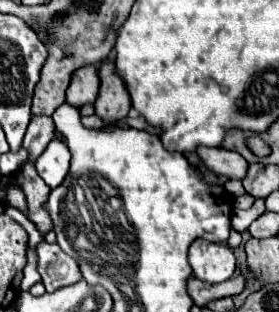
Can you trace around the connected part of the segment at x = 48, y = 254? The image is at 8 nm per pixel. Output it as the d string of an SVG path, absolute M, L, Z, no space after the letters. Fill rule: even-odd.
M41 242L35 248L37 252L37 272L41 274L41 282L45 284L47 292L55 292L57 288L71 286L81 280L79 266L73 258L59 250L57 244Z

